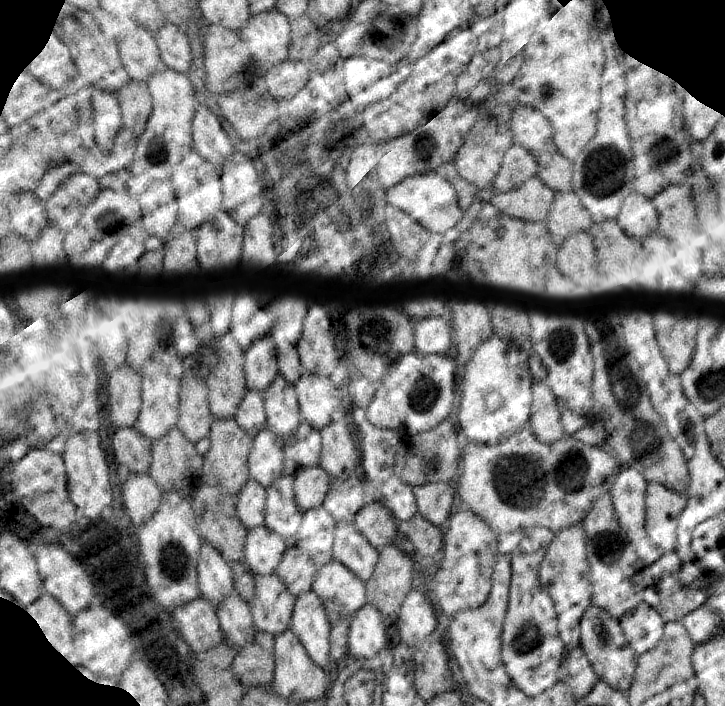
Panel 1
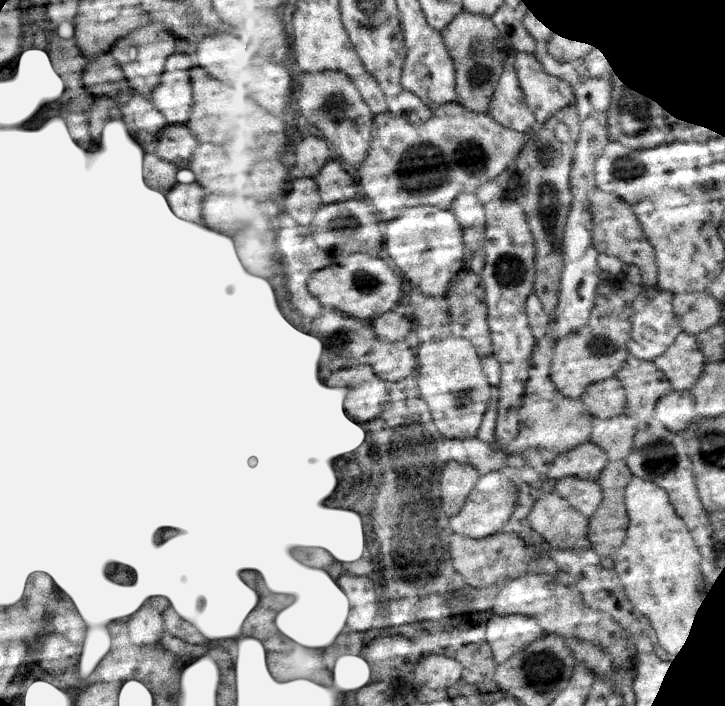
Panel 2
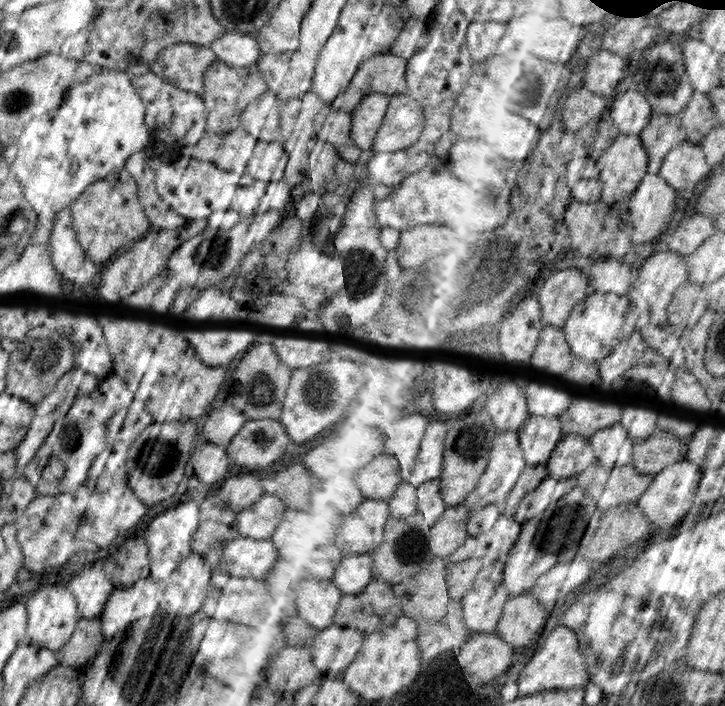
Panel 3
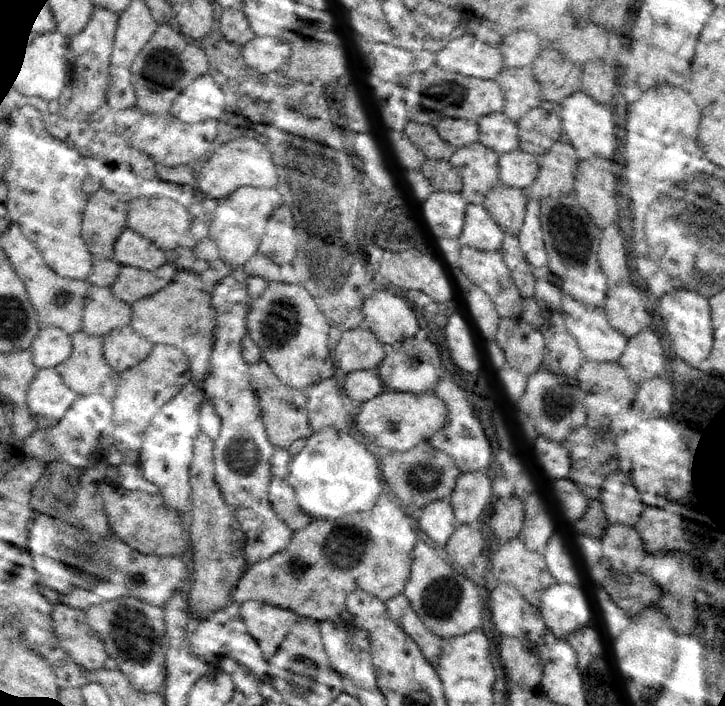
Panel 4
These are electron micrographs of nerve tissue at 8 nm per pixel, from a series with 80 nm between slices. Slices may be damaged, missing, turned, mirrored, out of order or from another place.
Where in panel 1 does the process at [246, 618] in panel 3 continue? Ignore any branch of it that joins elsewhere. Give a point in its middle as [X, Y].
[309, 623]

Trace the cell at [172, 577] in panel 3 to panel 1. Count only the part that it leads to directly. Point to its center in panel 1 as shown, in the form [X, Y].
[369, 637]

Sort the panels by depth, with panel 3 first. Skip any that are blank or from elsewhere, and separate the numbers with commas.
3, 4, 2, 1

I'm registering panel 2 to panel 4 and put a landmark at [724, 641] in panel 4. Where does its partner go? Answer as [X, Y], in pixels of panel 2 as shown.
[24, 11]

